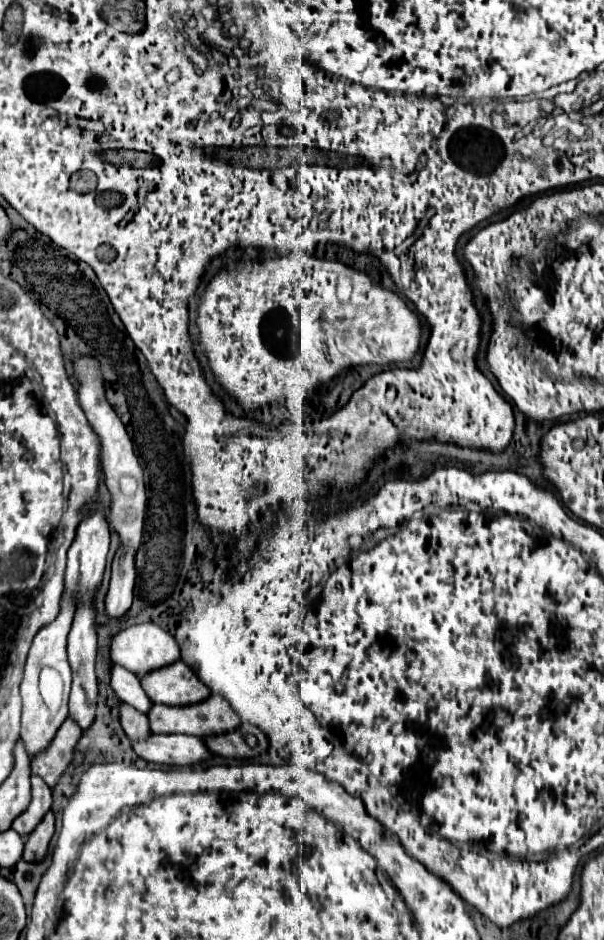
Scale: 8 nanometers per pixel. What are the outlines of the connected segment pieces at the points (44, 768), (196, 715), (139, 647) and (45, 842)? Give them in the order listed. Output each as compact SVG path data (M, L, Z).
M65 719L51 745L39 757L35 757L31 773L39 775L53 789L53 785L57 785L61 775L65 773L67 765L73 761L73 753L79 739L81 739L81 729L77 727L77 723Z
M221 695L187 707L153 705L149 713L153 733L185 733L205 739L205 733L229 733L241 725L241 717Z
M141 623L141 625L129 627L127 631L121 631L113 639L113 643L111 643L111 659L117 665L125 667L127 671L131 671L133 675L137 675L141 679L151 671L163 669L163 667L179 661L179 645L177 645L173 635L169 635L167 631L163 631L155 623Z
M49 811L45 815L45 819L37 825L37 829L27 837L23 859L29 861L29 863L41 863L47 857L49 841L53 837L53 833L55 833L55 817Z

